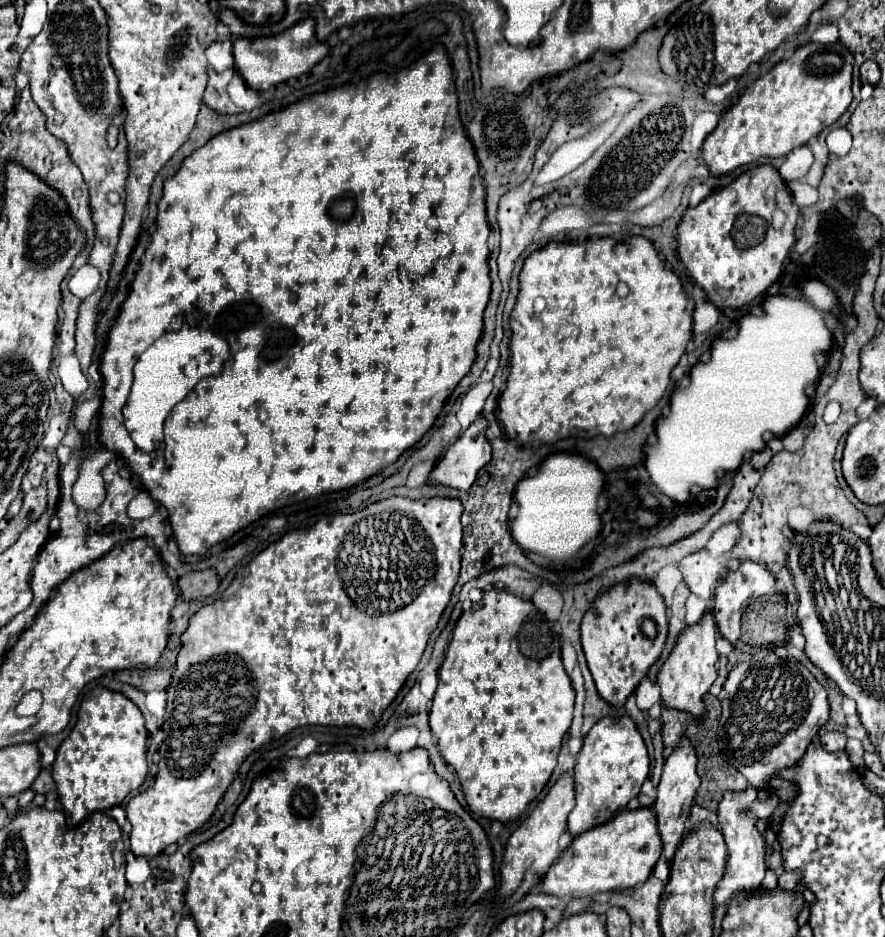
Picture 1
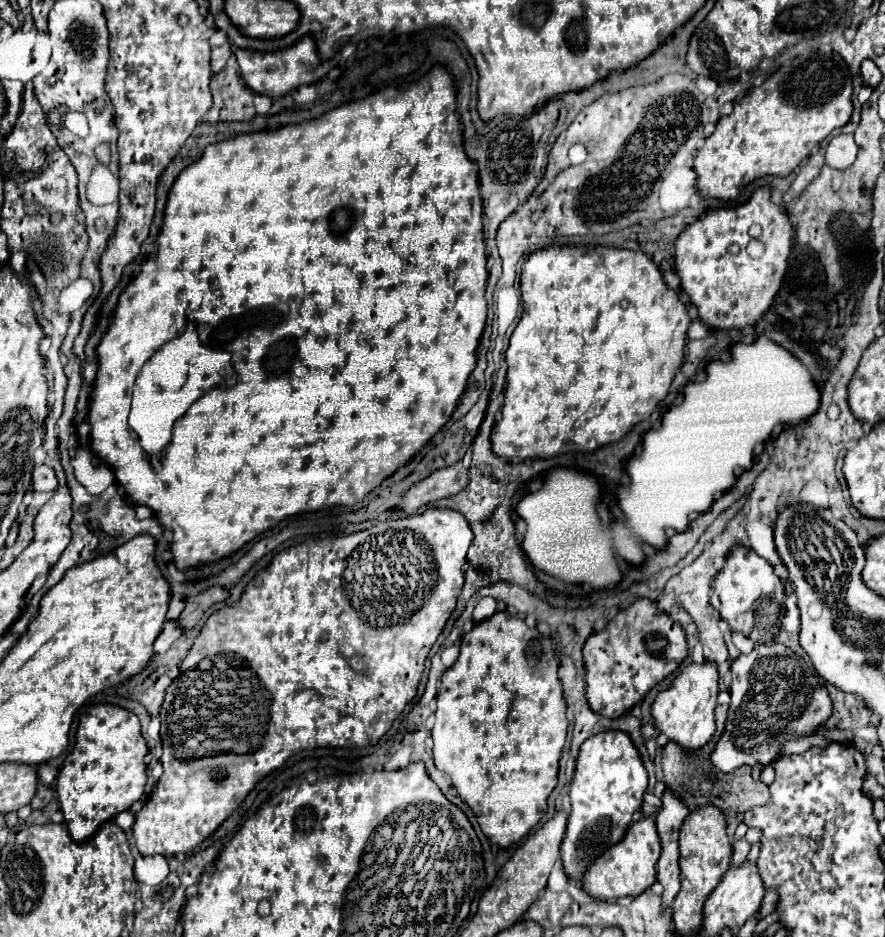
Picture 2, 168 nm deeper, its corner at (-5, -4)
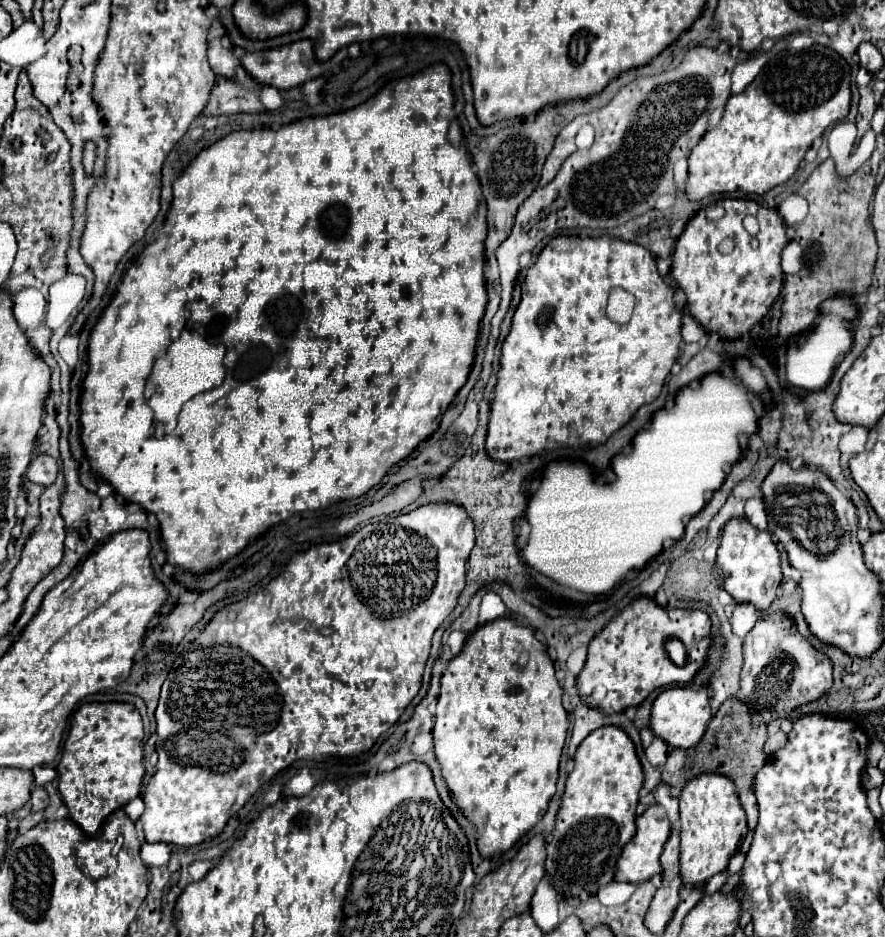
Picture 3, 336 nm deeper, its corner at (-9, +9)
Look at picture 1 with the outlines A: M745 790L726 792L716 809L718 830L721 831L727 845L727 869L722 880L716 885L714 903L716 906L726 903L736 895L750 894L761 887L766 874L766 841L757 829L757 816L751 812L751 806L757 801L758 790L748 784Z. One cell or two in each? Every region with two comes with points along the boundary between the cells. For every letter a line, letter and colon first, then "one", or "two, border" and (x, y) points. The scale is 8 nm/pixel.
A: one

